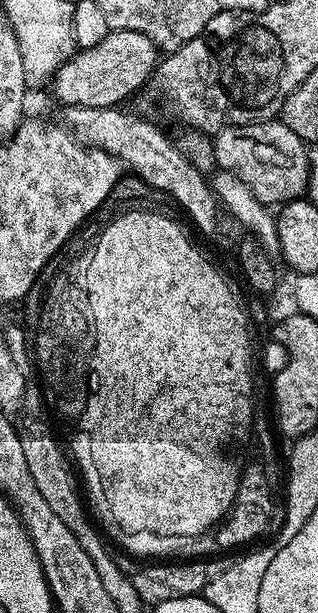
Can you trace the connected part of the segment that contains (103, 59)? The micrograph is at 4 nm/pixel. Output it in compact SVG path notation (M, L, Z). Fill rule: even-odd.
M108 30L105 33L97 44L92 44L89 48L81 47L52 77L50 89L61 100L61 105L69 108L114 108L123 105L123 100L131 92L136 92L143 84L149 83L158 63L156 43L146 38L146 34L130 30Z

